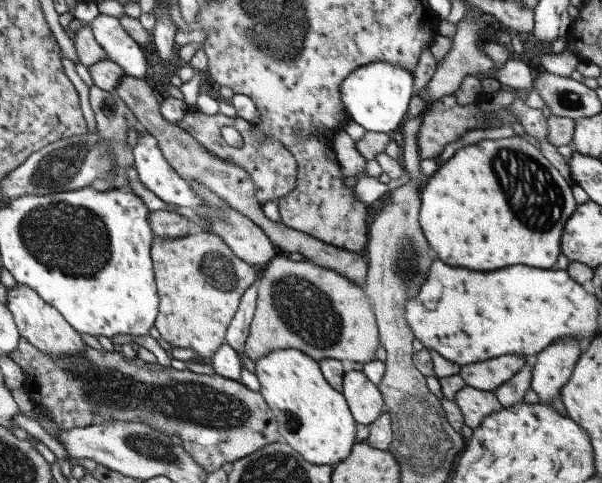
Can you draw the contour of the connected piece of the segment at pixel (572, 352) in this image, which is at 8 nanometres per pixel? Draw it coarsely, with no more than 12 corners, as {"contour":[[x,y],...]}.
{"contour":[[558,341],[536,355],[530,389],[550,407],[582,351]]}

